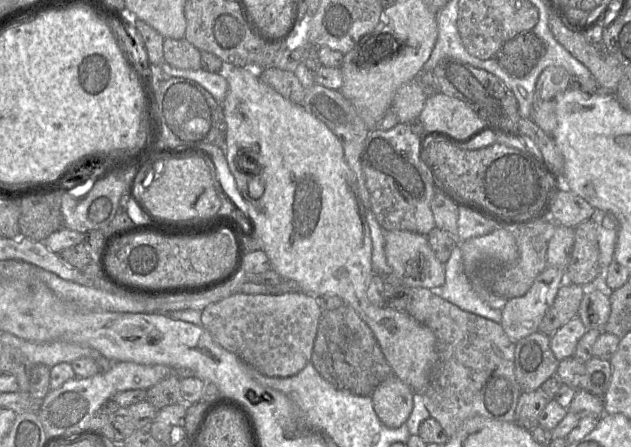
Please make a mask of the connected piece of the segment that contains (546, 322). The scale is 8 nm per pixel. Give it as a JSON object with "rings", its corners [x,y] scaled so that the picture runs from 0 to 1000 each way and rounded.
{"rings":[[[895,629],[884,647],[878,676],[864,700],[851,743],[872,754],[889,729],[914,709],[929,644]]]}

